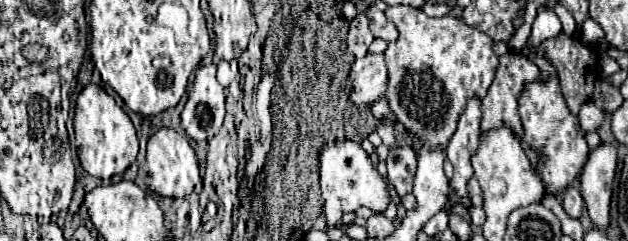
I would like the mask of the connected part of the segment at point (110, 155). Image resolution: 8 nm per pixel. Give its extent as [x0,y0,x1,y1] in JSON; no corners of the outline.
[75,84,139,180]

